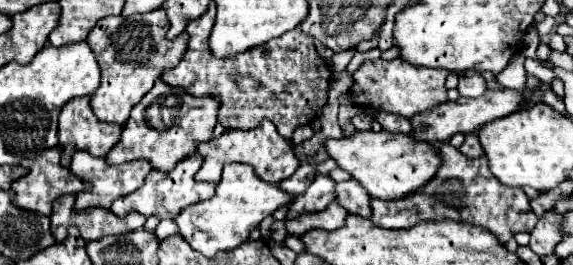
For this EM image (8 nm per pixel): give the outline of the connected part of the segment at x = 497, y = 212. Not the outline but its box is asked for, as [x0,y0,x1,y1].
[372,143,538,243]

